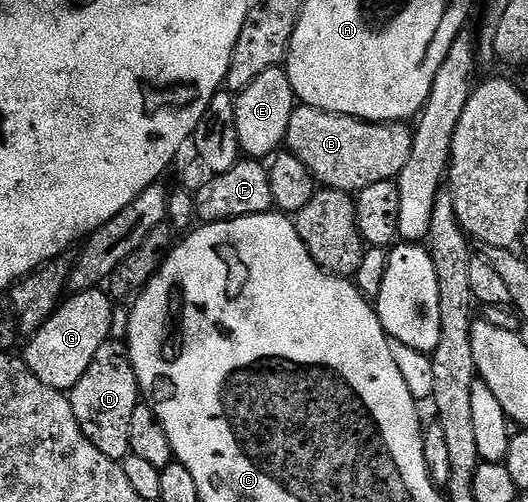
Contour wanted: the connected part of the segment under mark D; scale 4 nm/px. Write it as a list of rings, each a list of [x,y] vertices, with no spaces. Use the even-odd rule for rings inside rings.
[[[111,338],[92,357],[92,365],[88,365],[88,373],[80,377],[80,381],[68,393],[72,413],[76,413],[76,421],[80,429],[104,453],[104,457],[119,461],[130,454],[130,434],[132,433],[132,413],[136,413],[140,402],[136,369],[130,360],[130,349],[120,339]]]

